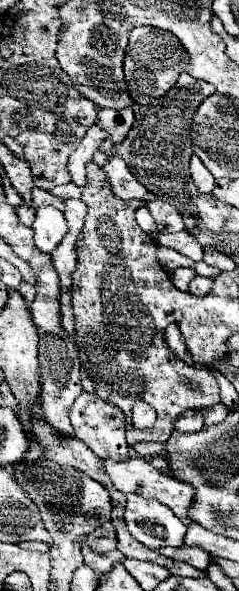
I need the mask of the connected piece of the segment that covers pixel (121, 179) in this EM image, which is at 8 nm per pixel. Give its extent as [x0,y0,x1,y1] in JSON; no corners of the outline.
[103,157,157,201]

